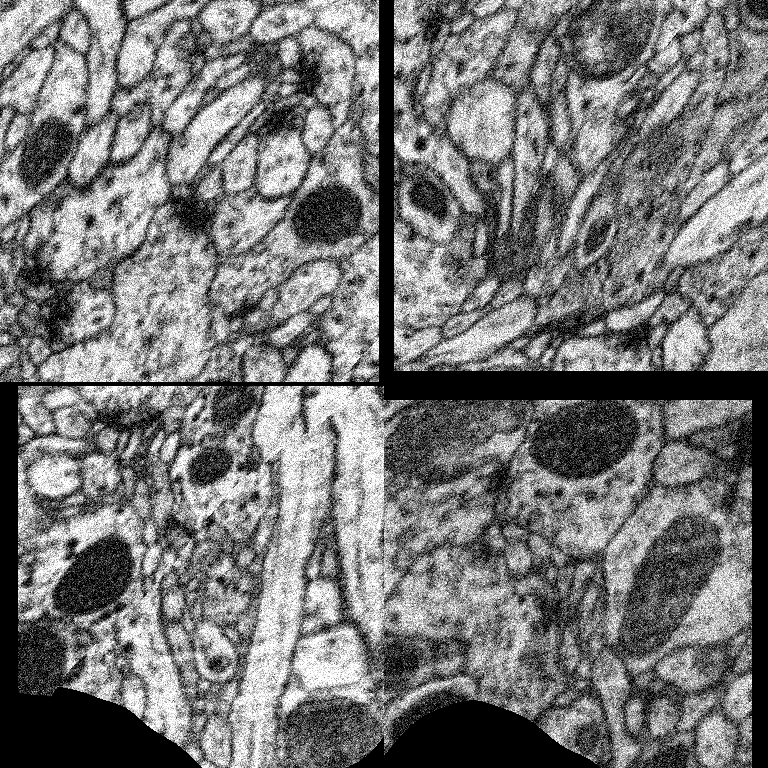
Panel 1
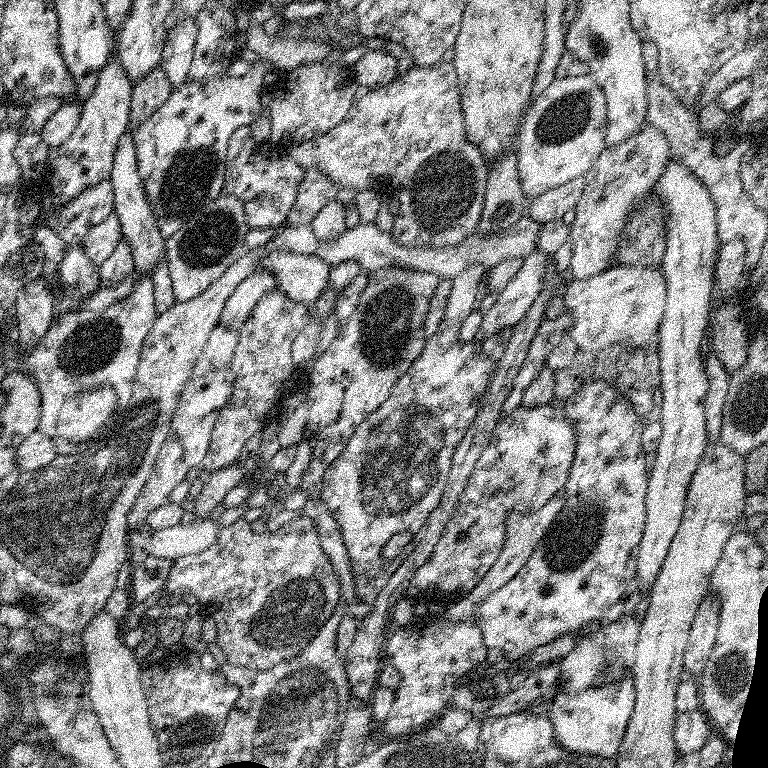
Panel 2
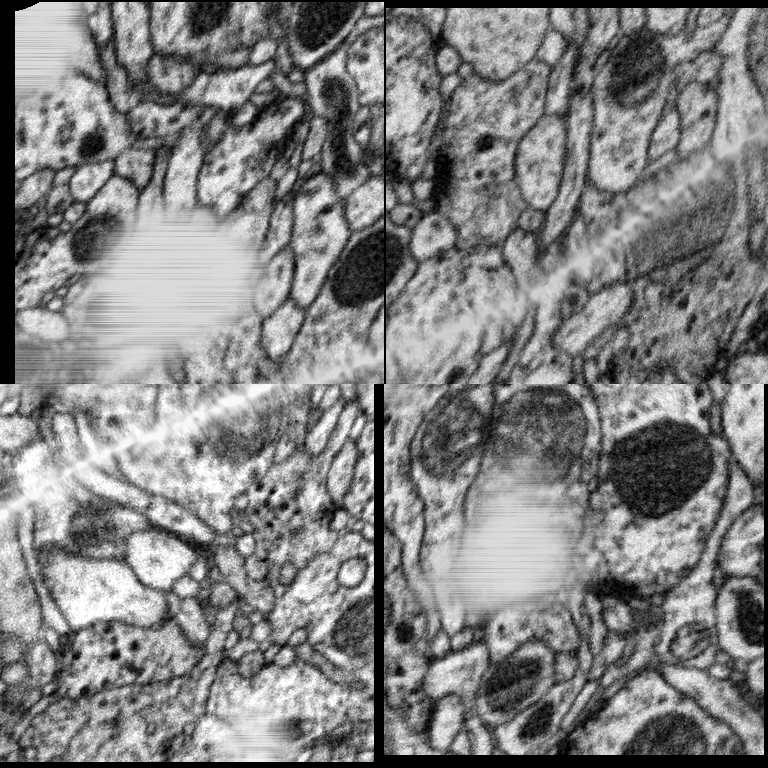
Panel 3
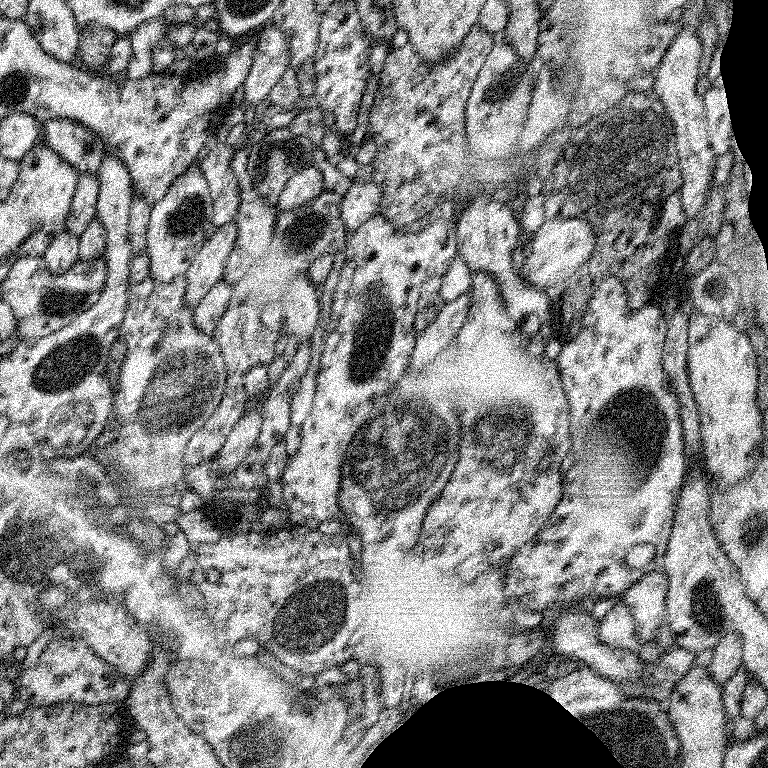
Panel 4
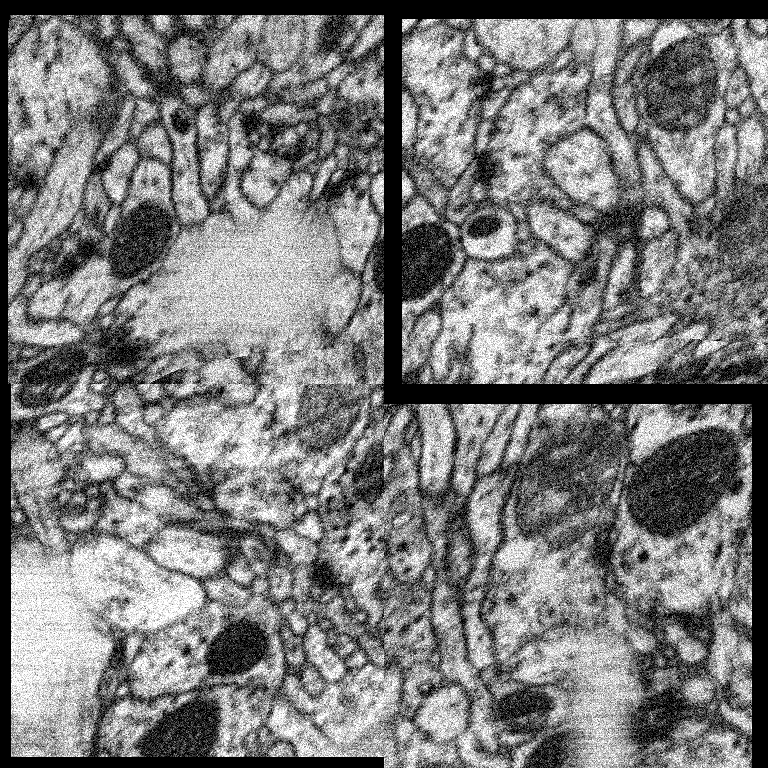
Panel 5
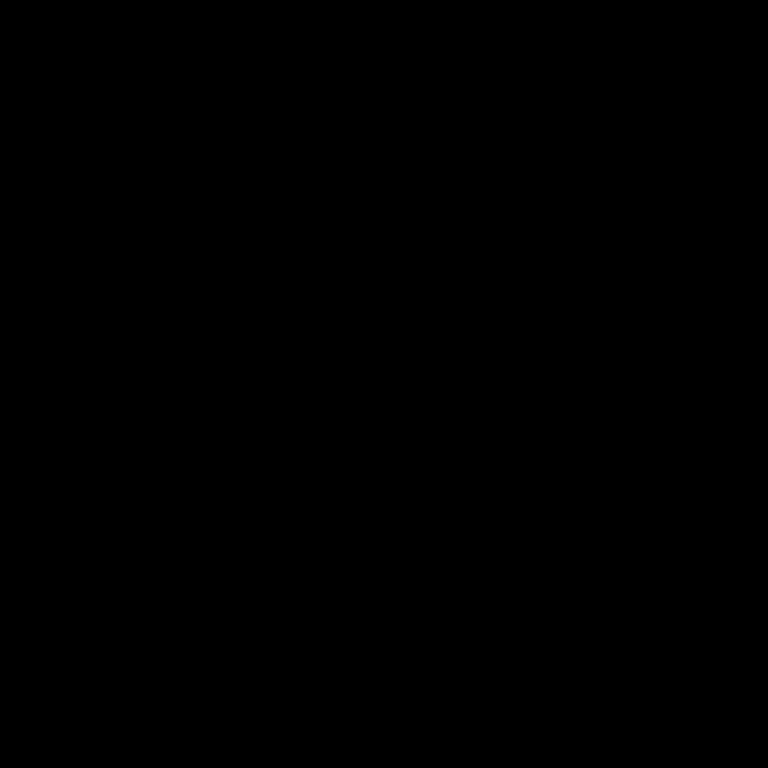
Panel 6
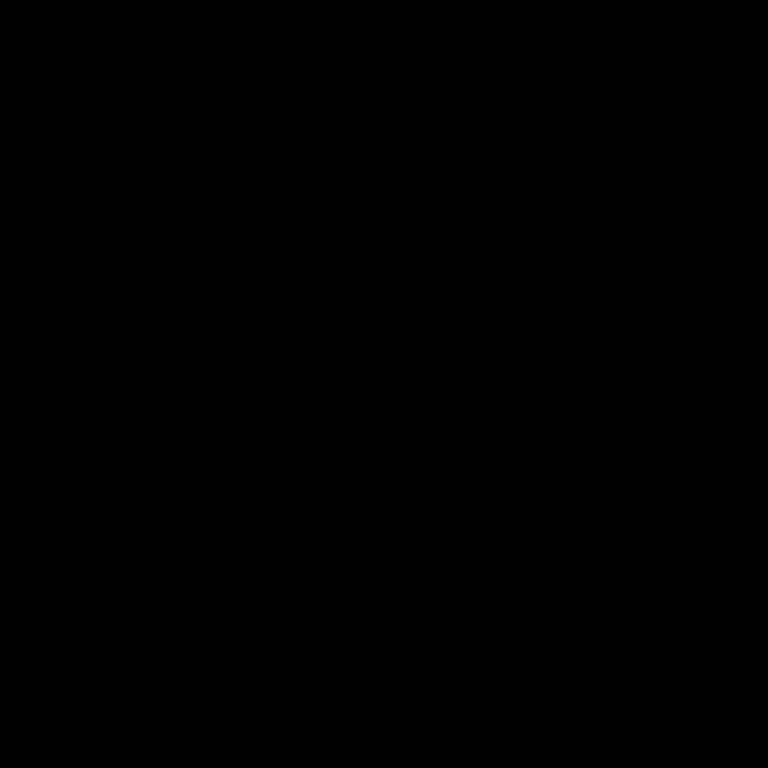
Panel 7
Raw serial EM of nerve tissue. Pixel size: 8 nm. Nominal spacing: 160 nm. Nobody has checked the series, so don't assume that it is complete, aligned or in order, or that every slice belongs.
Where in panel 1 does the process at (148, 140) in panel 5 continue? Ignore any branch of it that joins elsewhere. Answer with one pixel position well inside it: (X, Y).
(76, 31)

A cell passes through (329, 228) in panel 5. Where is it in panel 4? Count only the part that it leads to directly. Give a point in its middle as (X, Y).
(207, 270)

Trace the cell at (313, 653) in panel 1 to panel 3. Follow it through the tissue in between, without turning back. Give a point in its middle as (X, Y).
(459, 673)

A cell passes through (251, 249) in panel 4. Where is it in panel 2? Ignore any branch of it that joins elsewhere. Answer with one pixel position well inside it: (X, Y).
(241, 304)

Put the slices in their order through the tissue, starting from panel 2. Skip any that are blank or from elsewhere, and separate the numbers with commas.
2, 4, 3, 5, 1

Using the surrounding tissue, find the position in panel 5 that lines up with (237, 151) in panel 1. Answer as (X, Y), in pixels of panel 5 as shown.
(318, 212)

